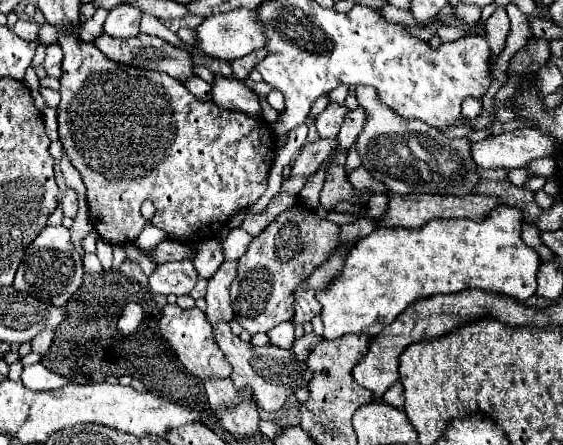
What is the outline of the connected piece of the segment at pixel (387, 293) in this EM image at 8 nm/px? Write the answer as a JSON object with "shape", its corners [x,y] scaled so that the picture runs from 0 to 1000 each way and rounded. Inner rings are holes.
{"shape":[[[883,467],[861,494],[833,490],[776,490],[748,512],[670,512],[655,530],[641,535],[613,580],[609,607],[570,652],[563,674],[570,679],[570,719],[577,733],[574,760],[595,764],[613,751],[670,755],[687,728],[702,719],[730,679],[762,670],[773,661],[819,656],[829,647],[851,647],[865,656],[886,656],[918,674],[936,674],[954,656],[954,607],[961,598],[957,571],[933,553],[925,539],[929,481],[918,467]]]}

